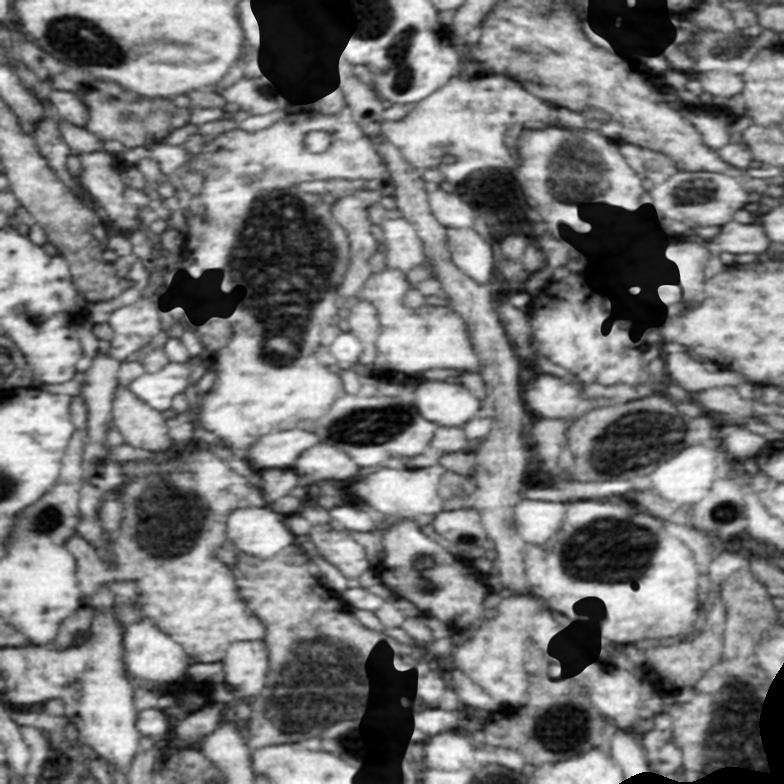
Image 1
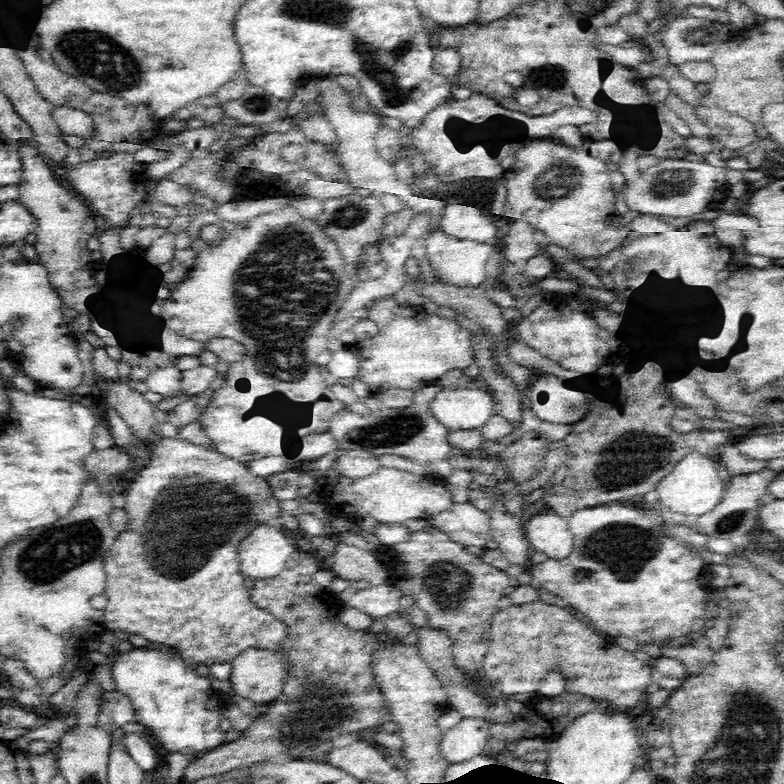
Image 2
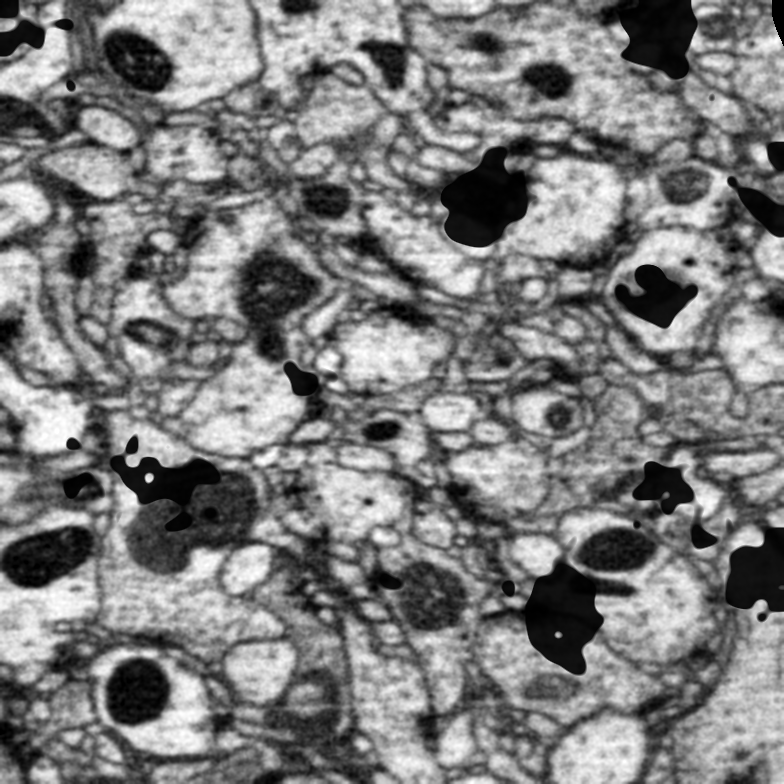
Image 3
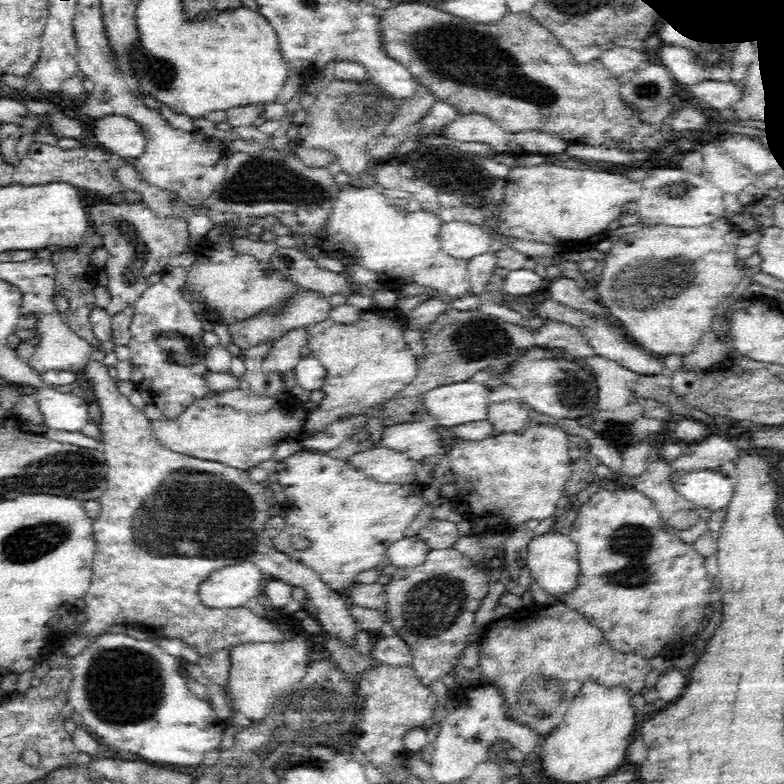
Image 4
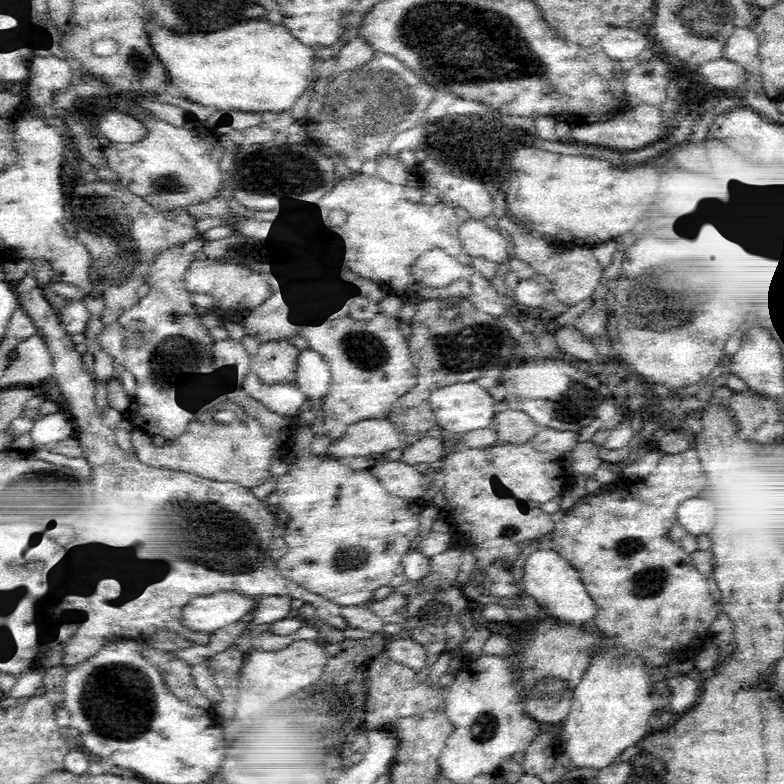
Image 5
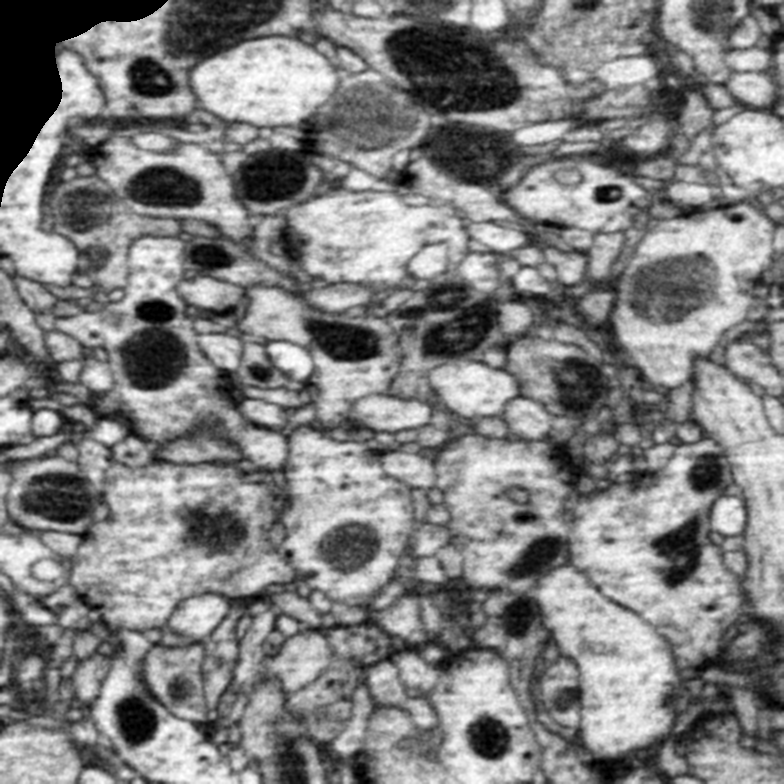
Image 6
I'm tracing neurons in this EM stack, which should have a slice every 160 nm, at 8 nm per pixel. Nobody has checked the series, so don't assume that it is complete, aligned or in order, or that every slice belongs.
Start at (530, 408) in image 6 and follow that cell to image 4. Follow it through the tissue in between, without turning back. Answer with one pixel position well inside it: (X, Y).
(512, 416)

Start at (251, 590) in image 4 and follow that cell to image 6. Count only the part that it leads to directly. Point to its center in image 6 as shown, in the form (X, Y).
(197, 619)

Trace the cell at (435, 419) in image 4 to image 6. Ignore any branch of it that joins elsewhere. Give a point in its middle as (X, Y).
(470, 388)

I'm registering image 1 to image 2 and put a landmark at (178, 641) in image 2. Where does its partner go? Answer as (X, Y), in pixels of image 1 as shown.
(170, 630)

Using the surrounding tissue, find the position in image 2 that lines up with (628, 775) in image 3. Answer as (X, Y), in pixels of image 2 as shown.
(625, 760)

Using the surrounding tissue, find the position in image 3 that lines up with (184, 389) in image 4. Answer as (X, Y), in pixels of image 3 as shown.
(181, 385)

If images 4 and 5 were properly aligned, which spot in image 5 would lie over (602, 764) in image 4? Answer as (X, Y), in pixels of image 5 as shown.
(608, 762)

